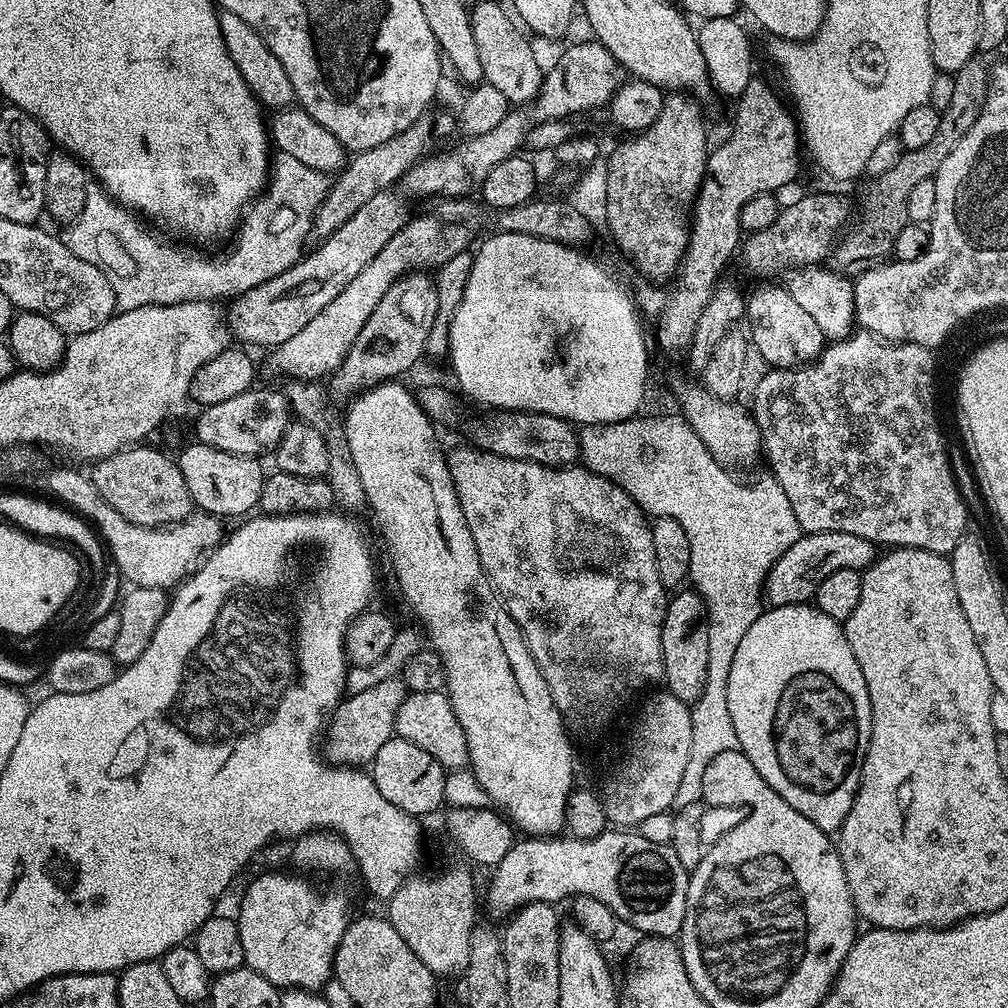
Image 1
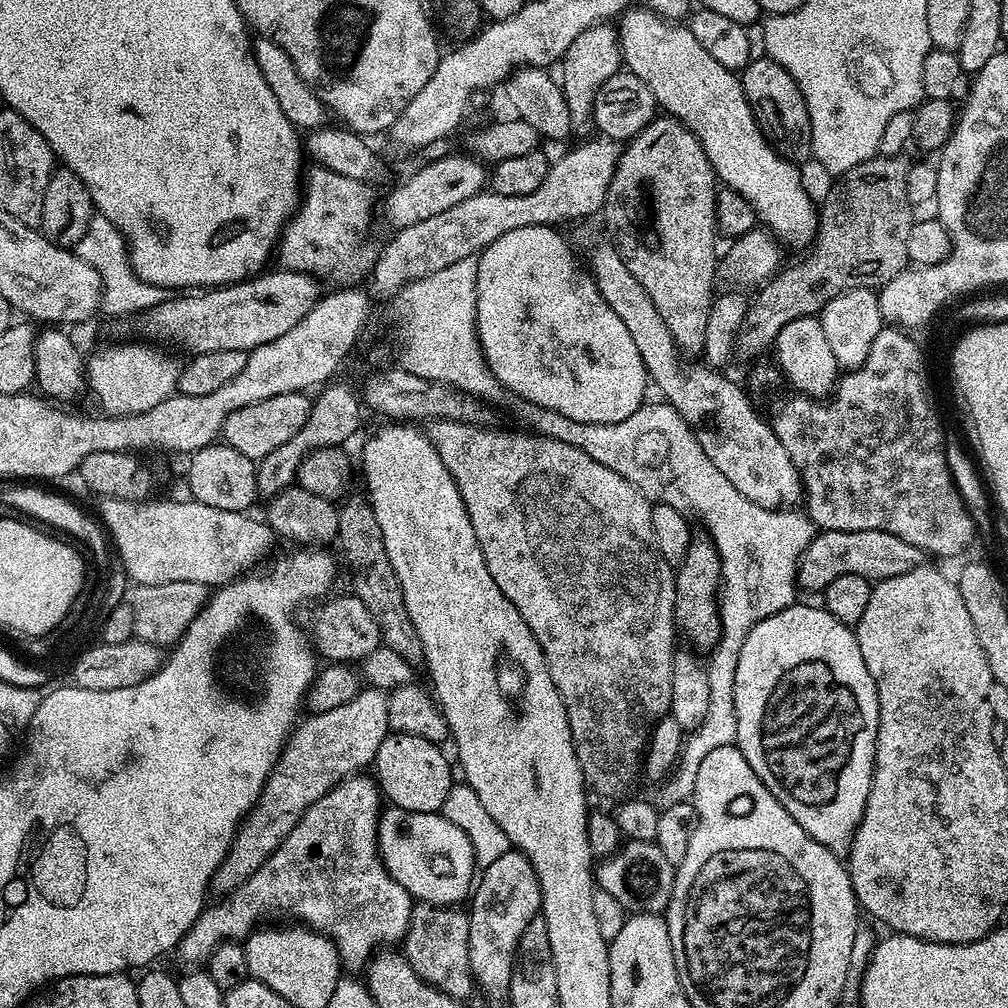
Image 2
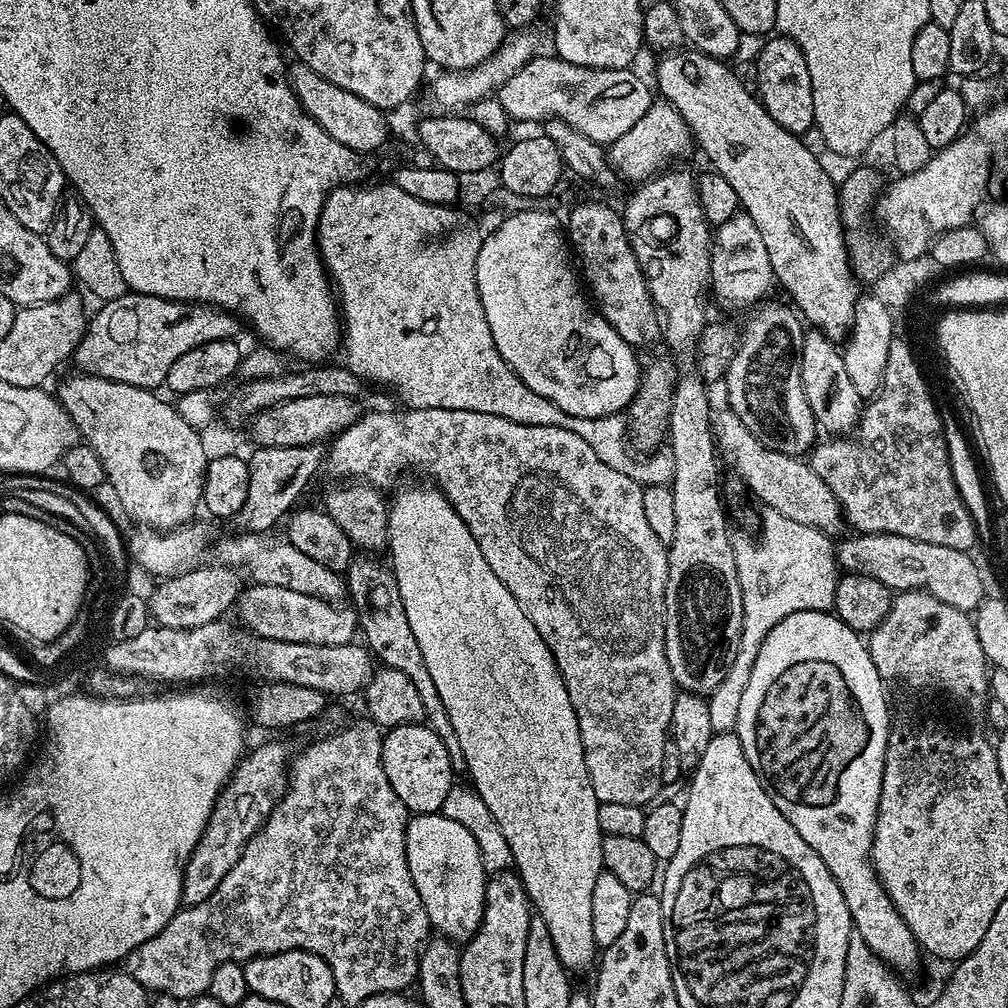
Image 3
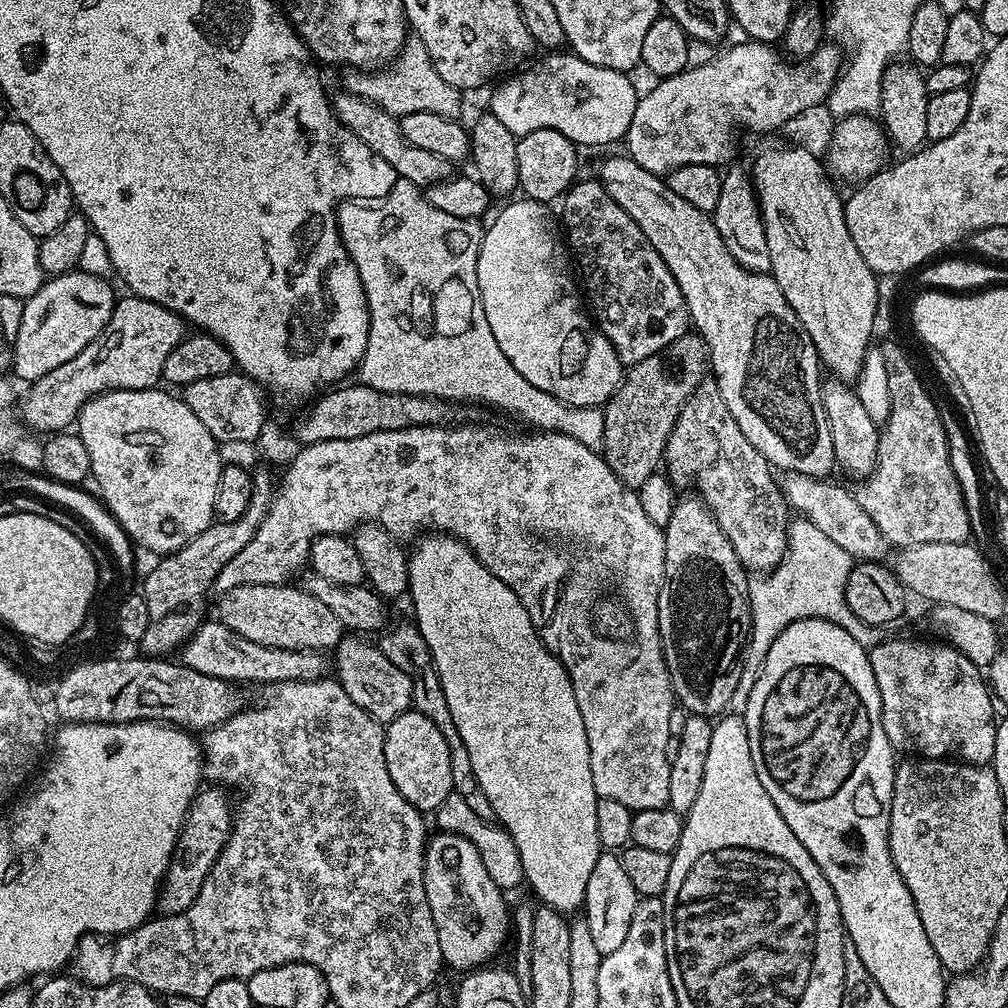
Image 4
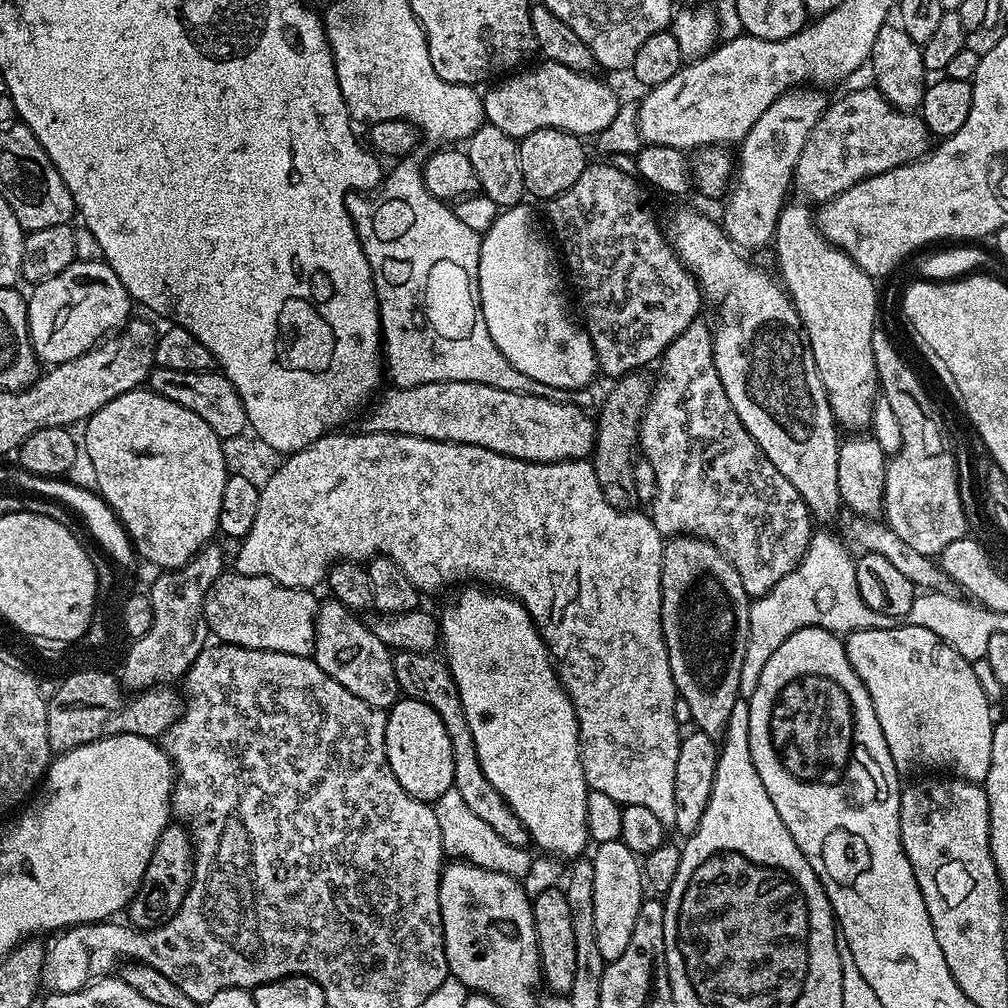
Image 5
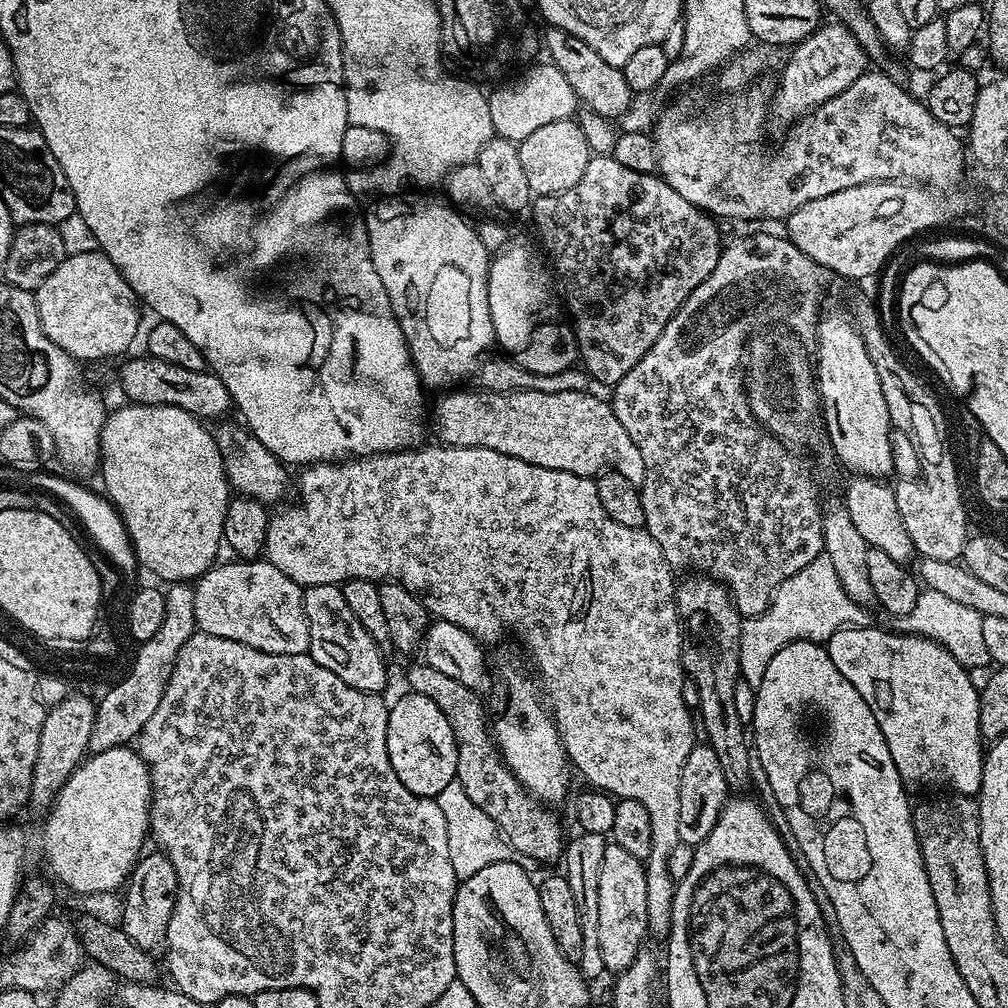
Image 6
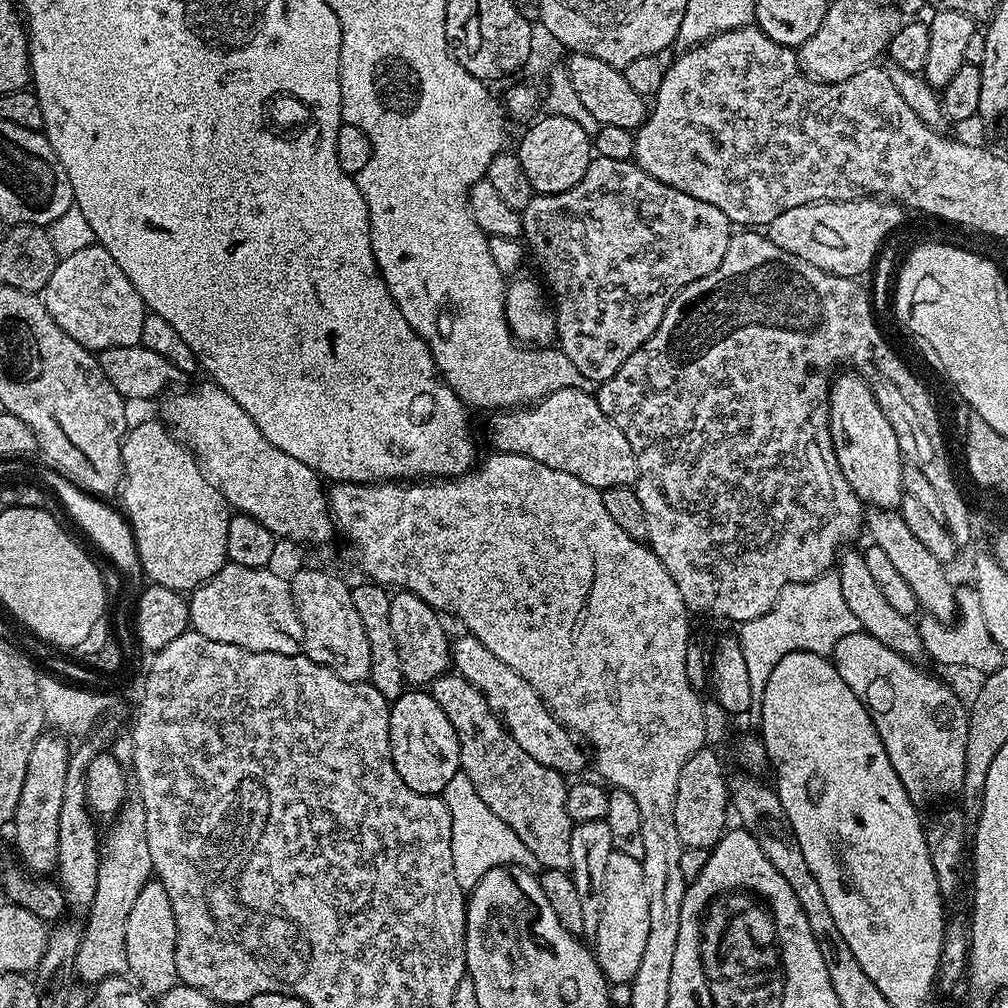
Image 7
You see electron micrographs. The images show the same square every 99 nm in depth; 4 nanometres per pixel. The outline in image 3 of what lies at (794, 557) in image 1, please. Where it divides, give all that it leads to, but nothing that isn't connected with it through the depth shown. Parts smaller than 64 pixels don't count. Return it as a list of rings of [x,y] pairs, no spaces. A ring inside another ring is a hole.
[[[861,532],[851,535],[845,535],[845,540],[836,544],[836,562],[845,573],[861,572],[878,578],[878,582],[897,593],[928,592],[948,606],[974,613],[972,604],[976,604],[977,596],[980,596],[982,569],[971,560],[973,557],[969,553],[950,550],[950,546],[934,546],[934,542],[902,538],[898,534]]]

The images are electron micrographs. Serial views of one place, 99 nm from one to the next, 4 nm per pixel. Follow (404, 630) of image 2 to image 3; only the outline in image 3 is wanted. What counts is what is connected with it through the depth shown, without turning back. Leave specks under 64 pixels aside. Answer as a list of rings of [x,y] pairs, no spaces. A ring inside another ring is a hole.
[[[372,554],[353,555],[346,573],[346,592],[351,607],[356,610],[363,643],[383,667],[402,670],[402,674],[414,682],[414,690],[418,690],[424,703],[425,717],[433,725],[447,725],[448,715],[442,706],[442,698],[438,698],[434,678],[430,678],[430,670],[426,670],[422,650],[418,650],[418,638],[414,638],[414,630],[410,630],[410,622],[406,622],[406,606],[402,606],[402,594],[398,594],[396,575],[387,563],[379,564],[376,560],[379,559]]]

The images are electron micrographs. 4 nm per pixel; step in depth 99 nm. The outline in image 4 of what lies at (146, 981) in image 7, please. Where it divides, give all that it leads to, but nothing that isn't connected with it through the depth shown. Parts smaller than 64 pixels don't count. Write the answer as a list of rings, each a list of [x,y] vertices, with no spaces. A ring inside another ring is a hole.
[[[208,787],[196,793],[191,807],[188,808],[188,817],[184,819],[180,841],[176,843],[176,854],[172,857],[168,873],[164,875],[163,884],[160,885],[158,908],[163,915],[173,916],[184,912],[200,897],[202,886],[232,833],[233,801],[232,804],[228,801],[228,796],[224,793],[227,791],[223,787]]]

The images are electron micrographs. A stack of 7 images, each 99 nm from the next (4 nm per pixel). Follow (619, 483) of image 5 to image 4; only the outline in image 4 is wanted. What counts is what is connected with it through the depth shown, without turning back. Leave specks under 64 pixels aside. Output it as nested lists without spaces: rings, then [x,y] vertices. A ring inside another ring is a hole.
[[[699,334],[679,336],[670,346],[625,371],[616,393],[604,409],[604,461],[628,488],[639,489],[646,478],[657,475],[664,460],[664,448],[682,406],[692,397],[692,391],[704,383],[710,372],[708,346]]]

